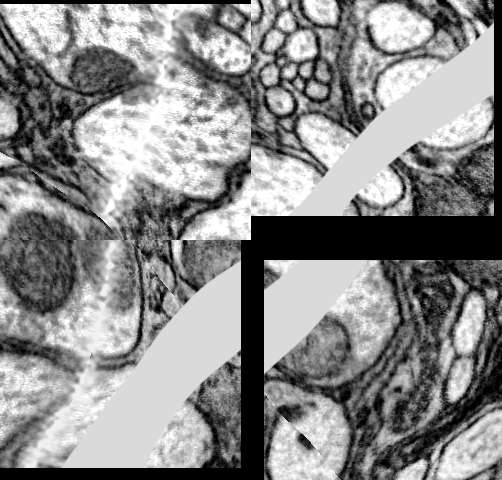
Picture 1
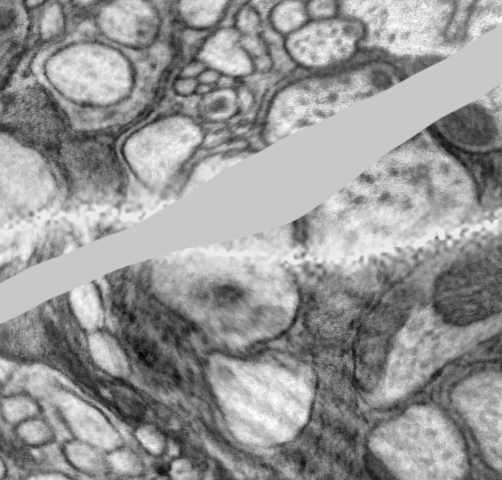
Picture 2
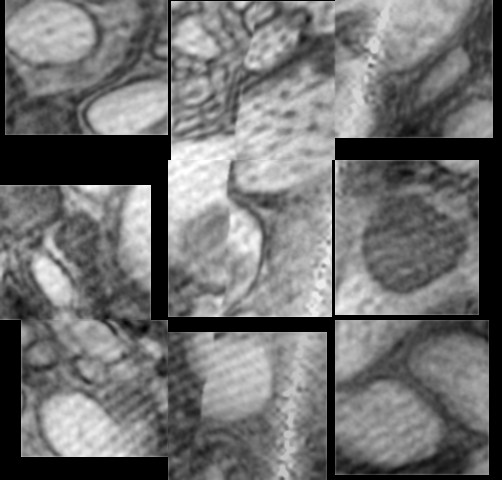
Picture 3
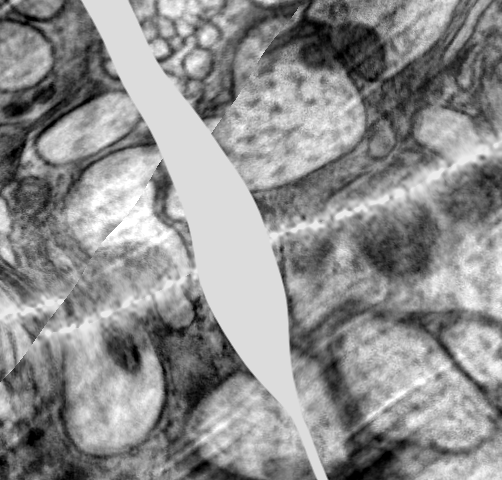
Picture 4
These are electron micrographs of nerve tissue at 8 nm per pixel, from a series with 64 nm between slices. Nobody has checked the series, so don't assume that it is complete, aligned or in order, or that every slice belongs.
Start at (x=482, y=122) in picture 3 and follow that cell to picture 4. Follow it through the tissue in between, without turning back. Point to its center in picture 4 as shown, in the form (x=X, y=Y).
(x=450, y=131)

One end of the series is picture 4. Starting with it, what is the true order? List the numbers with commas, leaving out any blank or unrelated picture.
4, 1, 3, 2

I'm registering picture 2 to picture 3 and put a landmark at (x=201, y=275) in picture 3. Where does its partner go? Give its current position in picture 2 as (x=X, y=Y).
(x=205, y=328)

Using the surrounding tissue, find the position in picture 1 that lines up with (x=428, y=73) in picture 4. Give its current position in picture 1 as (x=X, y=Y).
(x=17, y=63)

